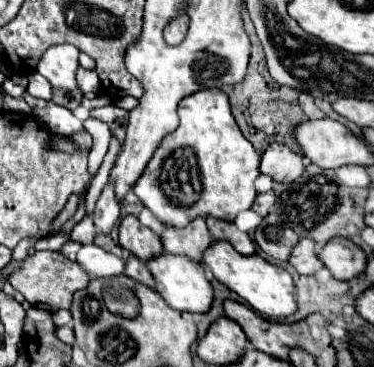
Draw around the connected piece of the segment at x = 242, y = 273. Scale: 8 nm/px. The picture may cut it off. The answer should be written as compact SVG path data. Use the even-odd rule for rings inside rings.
M213 242L209 246L209 250L205 250L205 254L203 254L203 264L209 266L213 276L221 284L225 284L233 292L237 292L253 310L257 310L265 318L277 320L277 318L289 316L297 310L291 274L281 266L273 266L259 254L243 256L243 254L237 254L237 250L233 250L233 246L229 246L229 242Z

